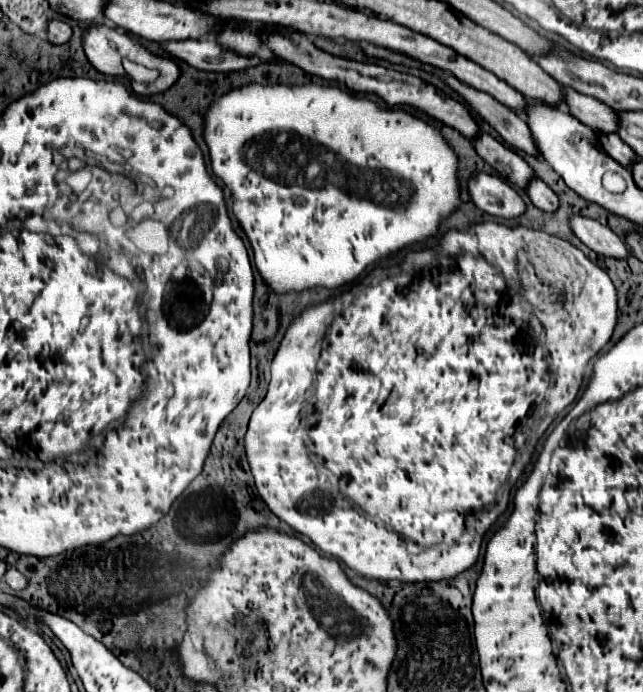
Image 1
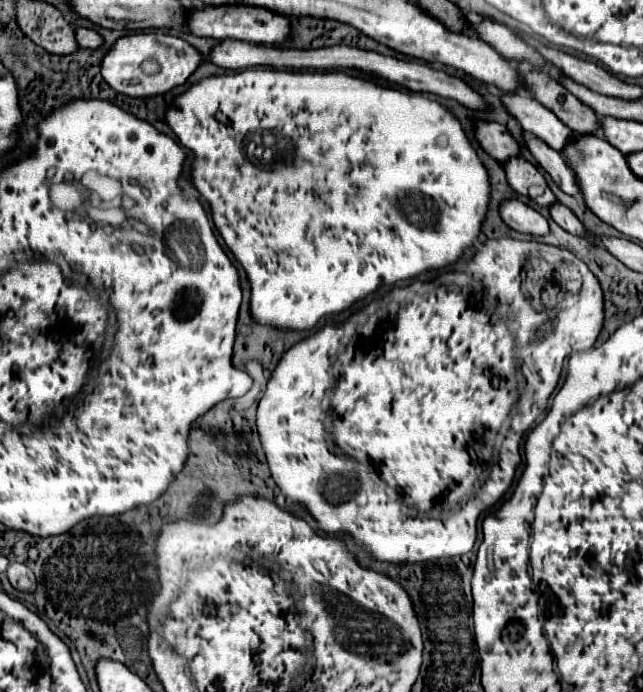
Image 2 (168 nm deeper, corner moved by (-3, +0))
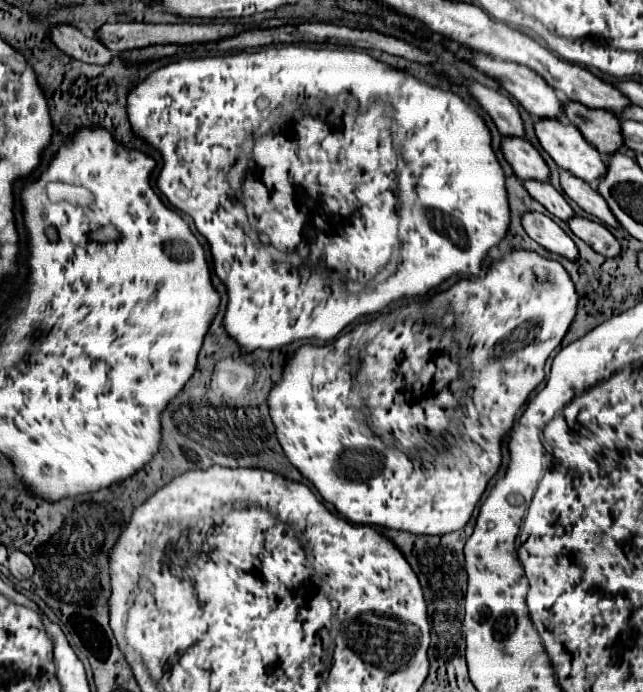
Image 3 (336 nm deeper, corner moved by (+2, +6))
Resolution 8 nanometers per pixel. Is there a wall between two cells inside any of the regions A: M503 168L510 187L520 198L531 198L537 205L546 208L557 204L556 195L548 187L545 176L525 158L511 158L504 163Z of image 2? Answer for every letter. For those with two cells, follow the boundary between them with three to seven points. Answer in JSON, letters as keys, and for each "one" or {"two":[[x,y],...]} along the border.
{"A":"one"}

